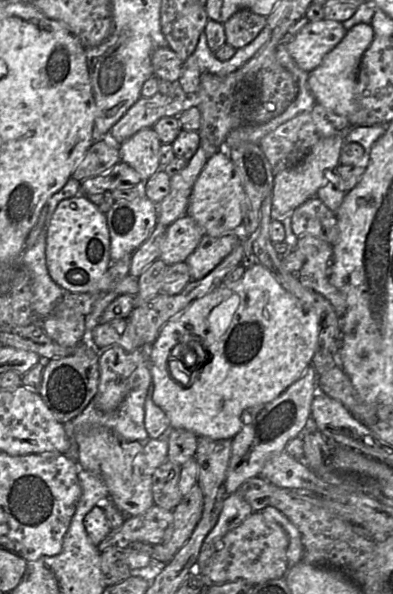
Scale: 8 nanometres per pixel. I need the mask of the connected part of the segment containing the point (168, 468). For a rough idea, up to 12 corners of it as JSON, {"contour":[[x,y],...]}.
{"contour":[[167,460],[152,475],[155,506],[173,511],[182,501],[181,466]]}

